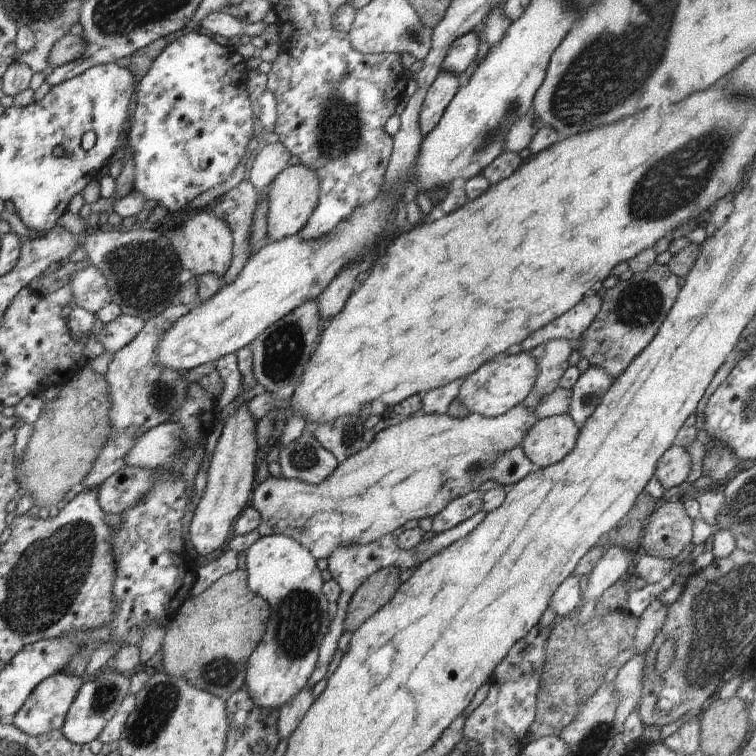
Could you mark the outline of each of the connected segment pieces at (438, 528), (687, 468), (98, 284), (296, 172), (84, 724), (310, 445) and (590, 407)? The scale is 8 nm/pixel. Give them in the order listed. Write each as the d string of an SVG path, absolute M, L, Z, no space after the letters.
M473 491L448 503L432 518L432 529L436 535L455 528L477 514L483 508L484 496L483 491Z
M673 445L658 460L654 476L656 480L672 493L683 482L687 482L691 471L691 454L683 447Z
M93 265L74 273L68 286L78 307L91 314L96 315L100 308L111 302L107 279Z
M287 166L280 172L269 186L267 194L267 238L272 241L282 241L293 235L298 235L306 227L314 208L318 203L319 183L312 171L306 166Z
M105 669L92 678L85 678L66 714L61 729L62 735L73 744L89 745L94 739L98 739L100 732L114 717L127 695L129 695L129 680L119 673L108 672Z
M308 432L282 448L278 460L284 479L318 485L339 466L332 452L325 450Z
M589 367L581 374L570 391L570 405L567 411L578 429L584 427L586 420L594 413L612 384L612 378L597 367Z

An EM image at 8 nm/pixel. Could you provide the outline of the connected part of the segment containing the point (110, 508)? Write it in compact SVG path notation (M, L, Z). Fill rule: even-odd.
M124 466L97 490L97 502L104 513L121 514L135 506L151 488L153 470Z

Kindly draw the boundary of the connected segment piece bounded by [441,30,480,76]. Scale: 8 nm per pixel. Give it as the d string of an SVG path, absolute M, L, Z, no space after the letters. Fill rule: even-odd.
M474 30L458 38L448 50L441 70L461 75L476 59L479 44L479 35Z

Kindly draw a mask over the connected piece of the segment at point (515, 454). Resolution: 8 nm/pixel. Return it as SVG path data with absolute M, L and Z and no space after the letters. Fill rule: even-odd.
M521 446L509 449L501 453L491 467L491 480L502 487L517 484L528 474L539 470L524 455Z

